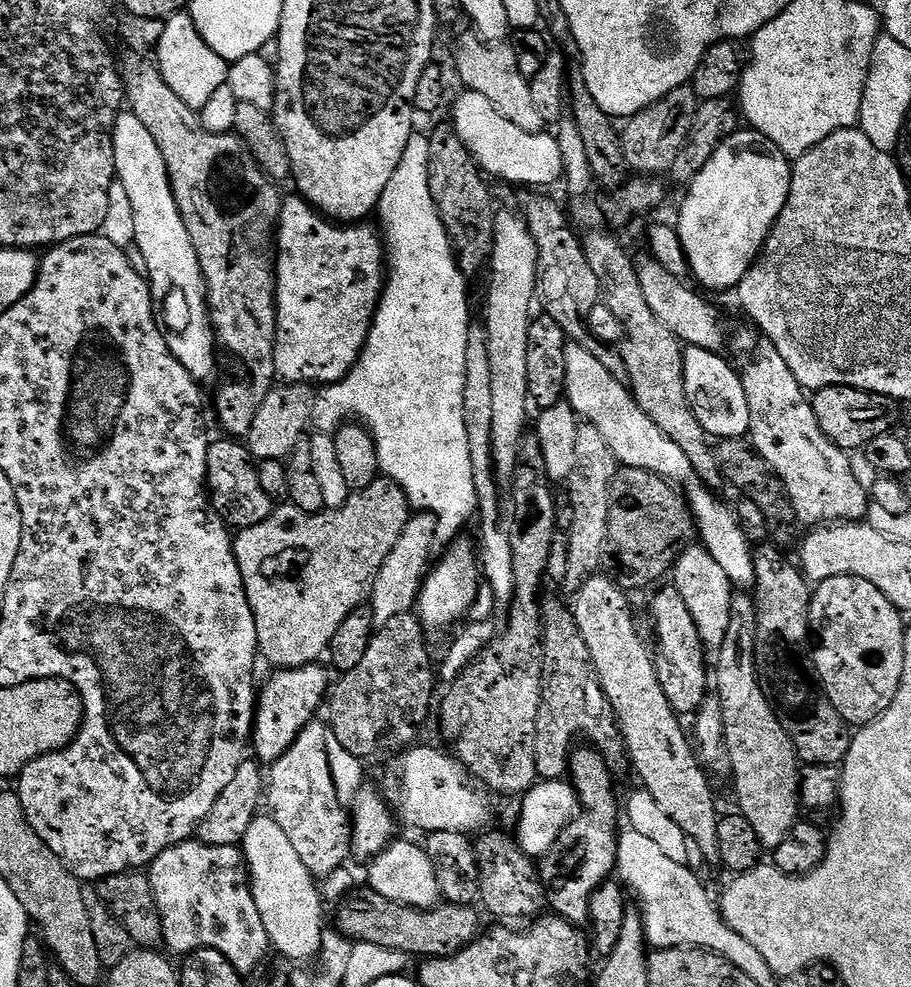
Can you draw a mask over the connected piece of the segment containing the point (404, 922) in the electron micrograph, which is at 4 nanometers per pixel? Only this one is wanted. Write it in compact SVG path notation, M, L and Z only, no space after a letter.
M371 886L365 892L356 892L340 904L336 912L335 927L341 935L357 943L386 946L386 950L402 950L410 958L435 958L452 956L467 944L473 944L482 931L480 916L475 907L467 904L441 903L435 908L411 908L382 898Z

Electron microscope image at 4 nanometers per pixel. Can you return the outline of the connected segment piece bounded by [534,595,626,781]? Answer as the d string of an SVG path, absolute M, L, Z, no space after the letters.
M545 595L540 616L544 619L544 702L538 710L538 730L534 738L537 777L541 781L561 779L569 771L578 742L587 742L604 755L609 768L619 770L626 764L624 738L600 685L590 649L582 642L573 609L569 605L567 608L558 597Z

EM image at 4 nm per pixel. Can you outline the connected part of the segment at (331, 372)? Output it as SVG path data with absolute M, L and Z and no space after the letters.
M289 195L285 199L280 211L280 226L276 233L276 349L274 350L274 366L277 377L285 384L310 384L313 386L327 386L337 384L358 362L362 350L368 341L372 329L372 319L376 317L376 310L380 306L380 295L384 292L386 283L386 245L368 222L348 222L341 226L327 216L316 211L303 196Z

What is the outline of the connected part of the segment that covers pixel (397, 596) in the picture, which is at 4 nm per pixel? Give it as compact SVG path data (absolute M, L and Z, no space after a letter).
M417 511L409 515L406 530L402 530L402 538L398 538L394 550L390 550L386 562L382 562L382 570L378 570L378 578L372 587L370 605L376 626L382 626L390 622L390 618L411 612L417 607L420 588L434 560L432 547L435 546L436 540L438 541L438 525L432 513Z

